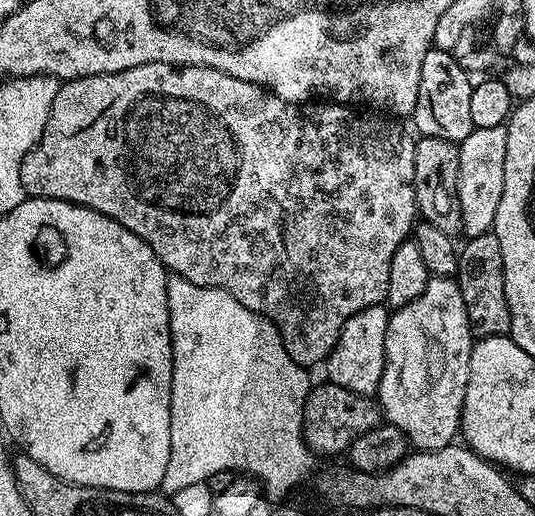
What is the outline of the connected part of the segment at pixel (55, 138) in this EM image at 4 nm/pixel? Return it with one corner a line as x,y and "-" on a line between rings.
160,62
141,64
112,74
73,78
64,81
55,92
50,99
52,110
46,113
48,122
44,124
44,134
21,161
21,181
28,198
65,200
88,206
117,220
129,228
129,232
141,236
171,274
179,274
198,286
228,290
245,304
245,308
268,318
277,328
285,352
289,352
295,363
304,368
312,368
318,362
319,365
326,363
347,319
365,308
380,305
386,299
393,252
397,252
402,242
408,241
417,222
416,139
410,138
395,123
398,121
375,112
358,114
355,111
358,109
330,100
315,100
310,104
286,102
257,84
237,80
237,76
229,76
208,66
170,66

